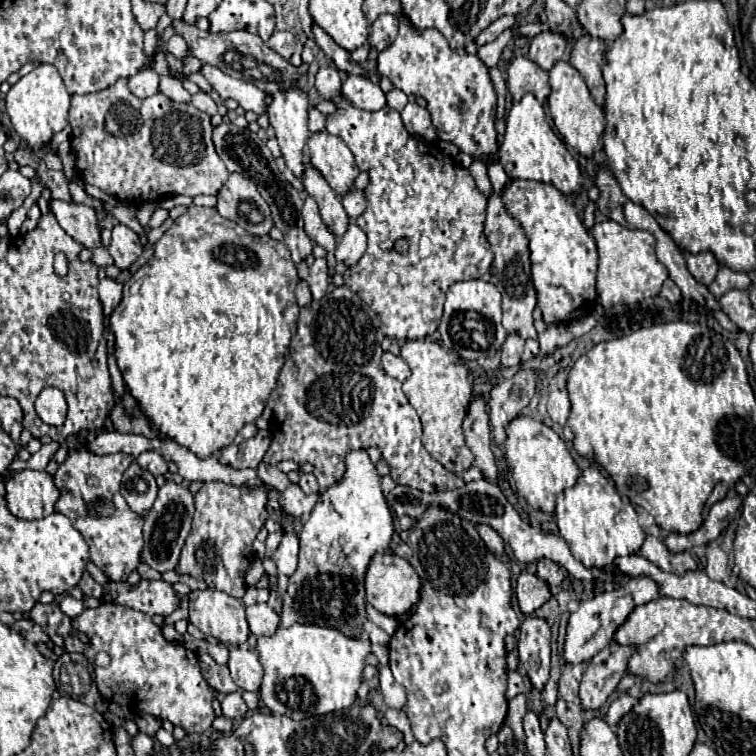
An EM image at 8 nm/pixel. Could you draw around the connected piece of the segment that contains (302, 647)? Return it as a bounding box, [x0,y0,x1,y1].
[258,625,388,721]

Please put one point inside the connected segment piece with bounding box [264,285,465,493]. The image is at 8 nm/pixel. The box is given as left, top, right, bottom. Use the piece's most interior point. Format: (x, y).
(332, 377)

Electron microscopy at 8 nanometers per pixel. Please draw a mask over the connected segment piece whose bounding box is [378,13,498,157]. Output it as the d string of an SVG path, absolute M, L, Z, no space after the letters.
M396 13L400 33L396 41L378 55L378 73L388 77L396 89L409 95L420 95L428 103L432 123L442 141L454 143L462 153L472 157L488 153L494 157L496 143L496 91L490 69L478 55L466 53L464 47L452 49L438 29L416 29L404 15Z

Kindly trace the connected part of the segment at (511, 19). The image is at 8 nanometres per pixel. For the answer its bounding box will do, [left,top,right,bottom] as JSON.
[474,15,516,46]

